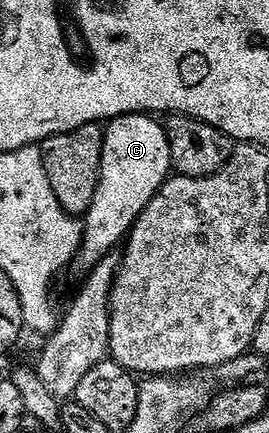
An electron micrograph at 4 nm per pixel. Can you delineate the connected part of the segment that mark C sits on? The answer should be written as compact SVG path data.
M148 114L117 116L104 128L100 185L90 210L82 220L84 242L78 253L79 259L84 259L88 266L96 265L104 256L113 255L117 251L115 248L125 243L137 218L170 179L173 171L171 142L165 125L156 120L159 119Z

